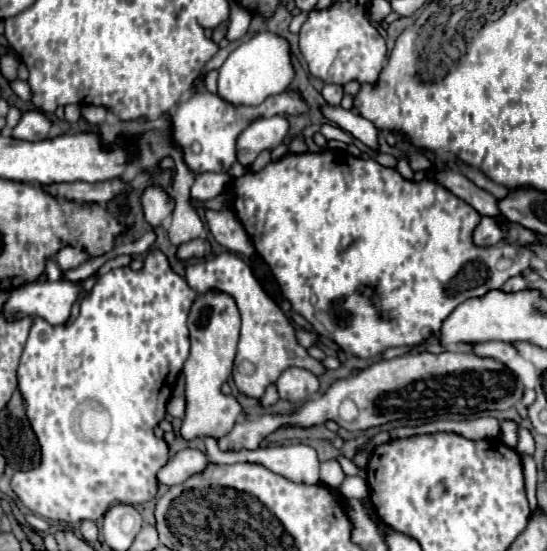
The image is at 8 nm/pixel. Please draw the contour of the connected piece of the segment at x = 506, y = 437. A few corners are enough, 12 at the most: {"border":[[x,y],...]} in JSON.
{"border":[[501,421],[503,443],[517,445],[517,423]]}

